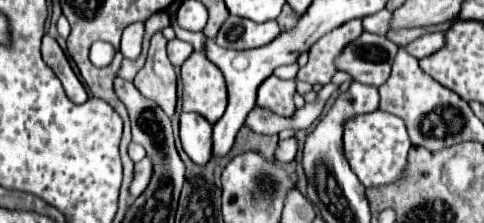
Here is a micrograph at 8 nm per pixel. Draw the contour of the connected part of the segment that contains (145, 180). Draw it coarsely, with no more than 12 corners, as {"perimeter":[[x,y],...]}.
{"perimeter":[[144,158],[134,166],[130,196],[138,198],[146,190],[154,164]]}

